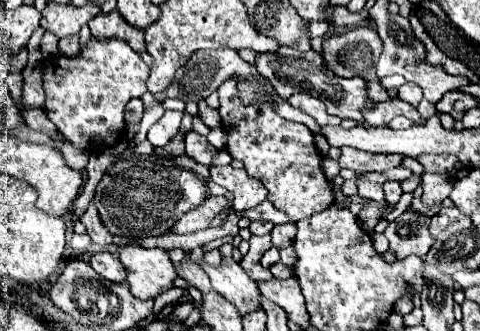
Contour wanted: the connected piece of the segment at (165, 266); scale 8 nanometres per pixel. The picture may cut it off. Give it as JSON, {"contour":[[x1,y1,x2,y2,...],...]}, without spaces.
{"contour":[[128,242,118,250,118,258,126,268,126,278,134,296,142,300,156,298,160,292,172,288,176,272,166,250,148,250,144,246,138,246,136,242]]}

